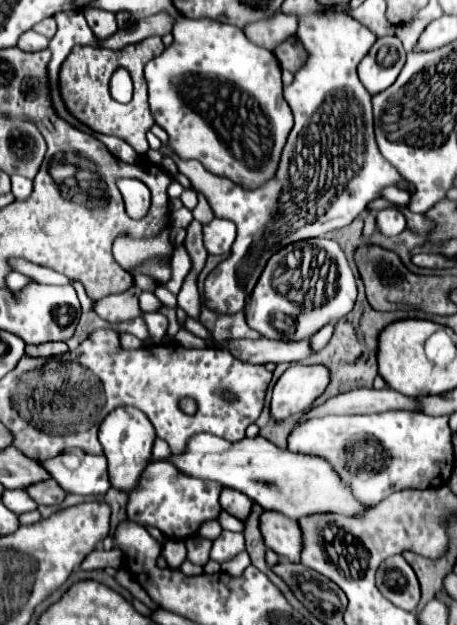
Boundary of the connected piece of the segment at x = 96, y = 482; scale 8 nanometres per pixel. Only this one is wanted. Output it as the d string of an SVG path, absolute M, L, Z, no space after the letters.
M74 449L54 459L42 461L42 465L68 493L106 495L106 491L110 489L104 455L86 455Z

